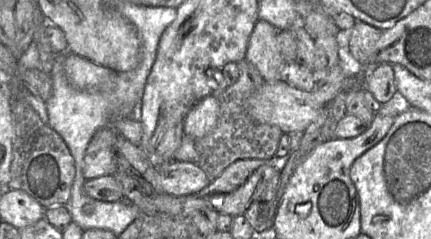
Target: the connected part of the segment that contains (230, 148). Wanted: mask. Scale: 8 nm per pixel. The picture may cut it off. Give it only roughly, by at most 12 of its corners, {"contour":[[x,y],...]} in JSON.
{"contour":[[246,59],[213,94],[216,127],[195,140],[212,182],[241,159],[272,159],[282,130],[255,121],[247,100],[263,84]]}

